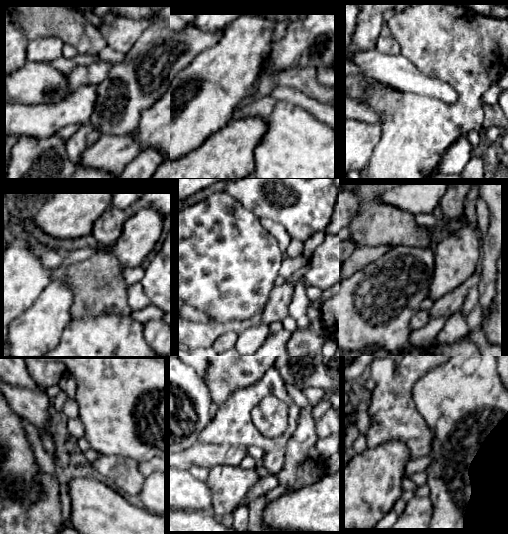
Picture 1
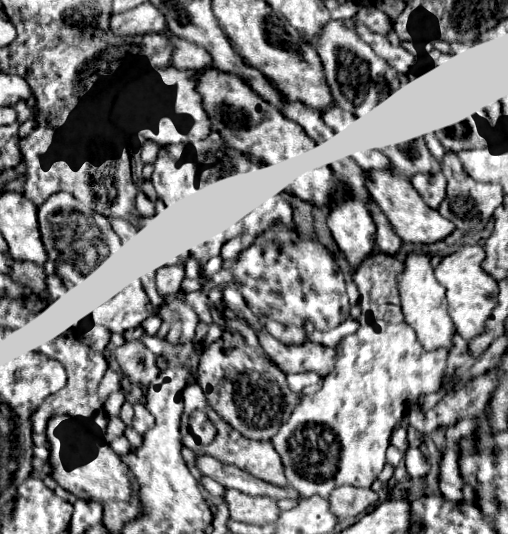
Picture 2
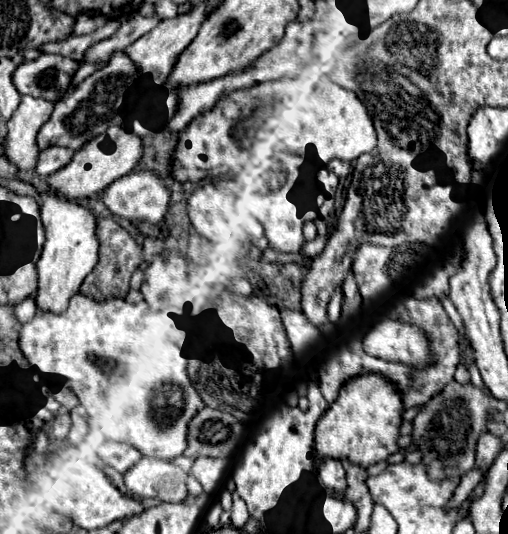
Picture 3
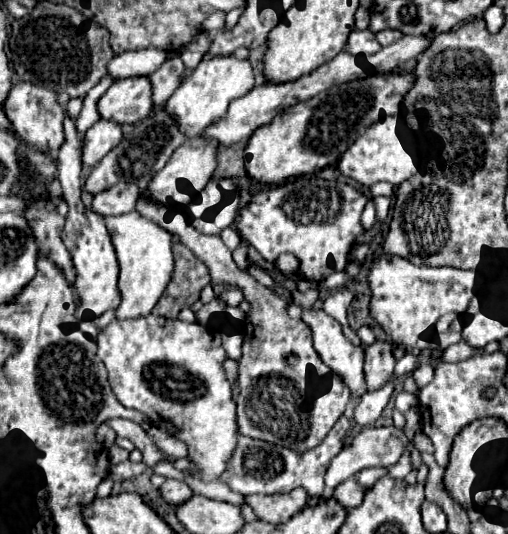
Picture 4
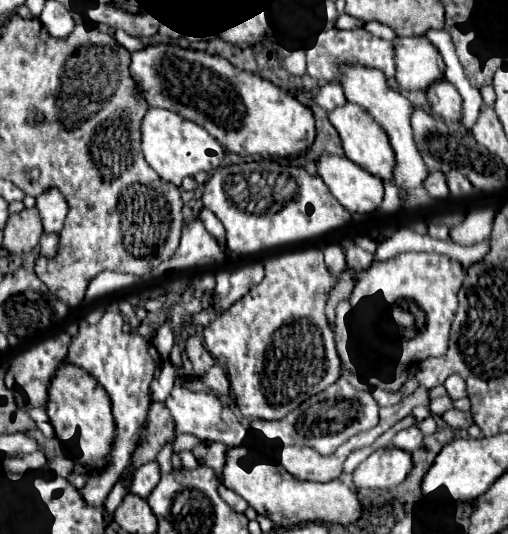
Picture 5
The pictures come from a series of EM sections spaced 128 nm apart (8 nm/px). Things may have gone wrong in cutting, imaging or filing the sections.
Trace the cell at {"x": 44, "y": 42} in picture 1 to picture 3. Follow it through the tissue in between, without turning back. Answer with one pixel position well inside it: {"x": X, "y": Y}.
{"x": 8, "y": 99}

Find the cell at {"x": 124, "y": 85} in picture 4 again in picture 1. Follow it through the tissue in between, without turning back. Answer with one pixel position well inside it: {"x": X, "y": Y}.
{"x": 37, "y": 83}

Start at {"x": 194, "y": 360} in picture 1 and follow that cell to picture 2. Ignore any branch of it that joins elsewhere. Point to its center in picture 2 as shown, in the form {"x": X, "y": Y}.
{"x": 297, "y": 381}

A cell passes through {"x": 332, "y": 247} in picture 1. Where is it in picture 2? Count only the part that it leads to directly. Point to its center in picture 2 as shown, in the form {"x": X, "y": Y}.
{"x": 168, "y": 277}

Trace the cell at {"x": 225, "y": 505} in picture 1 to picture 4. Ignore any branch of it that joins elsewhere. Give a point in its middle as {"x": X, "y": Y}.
{"x": 276, "y": 509}

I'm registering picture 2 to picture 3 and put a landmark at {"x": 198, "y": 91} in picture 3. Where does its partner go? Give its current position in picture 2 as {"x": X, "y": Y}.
{"x": 282, "y": 82}

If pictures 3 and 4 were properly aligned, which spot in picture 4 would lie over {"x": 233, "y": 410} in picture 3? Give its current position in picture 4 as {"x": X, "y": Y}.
{"x": 285, "y": 436}

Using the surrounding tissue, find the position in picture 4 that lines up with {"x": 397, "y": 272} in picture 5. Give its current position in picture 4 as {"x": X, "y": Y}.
{"x": 165, "y": 333}

